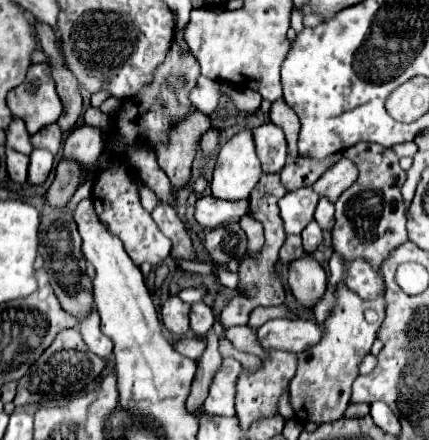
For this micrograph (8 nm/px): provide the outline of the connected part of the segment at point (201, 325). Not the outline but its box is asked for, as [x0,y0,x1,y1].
[190,302,216,338]

